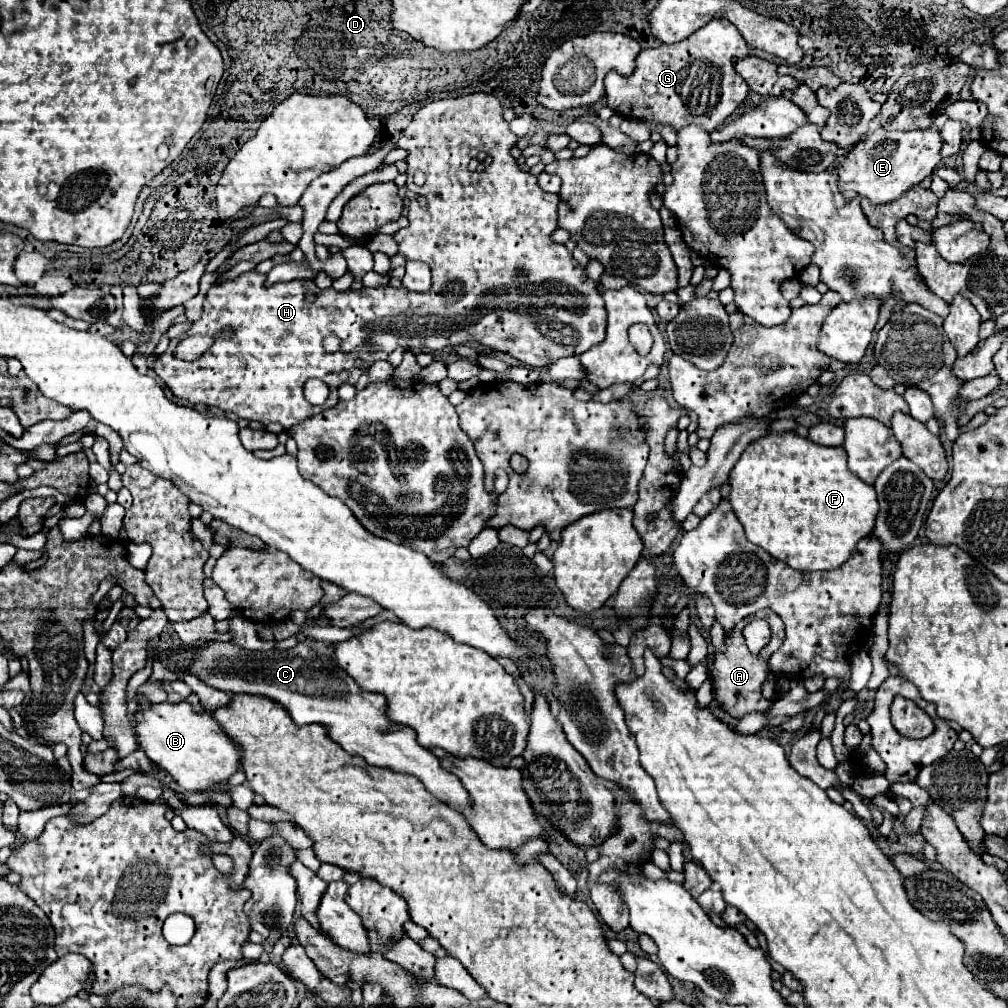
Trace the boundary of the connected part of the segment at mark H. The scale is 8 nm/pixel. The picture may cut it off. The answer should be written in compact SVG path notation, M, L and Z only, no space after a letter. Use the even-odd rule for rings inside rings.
M471 93L421 107L403 137L397 141L397 147L409 151L407 189L423 195L429 207L421 209L417 201L411 201L407 215L409 225L399 229L393 239L399 245L397 253L405 255L405 259L423 261L431 267L431 291L405 295L383 295L383 289L367 287L359 291L335 291L333 287L319 291L313 281L305 279L267 285L265 275L249 271L209 289L203 303L203 317L195 321L187 333L171 339L169 349L155 359L153 371L175 397L185 399L191 405L205 403L225 413L235 413L247 421L261 421L265 425L281 423L283 429L289 429L303 419L337 405L337 387L341 381L335 373L349 369L349 383L357 385L363 375L357 361L361 359L365 365L373 365L379 359L387 359L395 347L437 351L477 341L491 349L505 351L525 365L543 367L561 357L581 355L591 345L601 343L607 325L603 297L565 245L551 241L551 233L557 229L559 197L545 193L537 183L537 175L519 169L517 159L511 155L517 140L517 135L511 133L509 123L503 119L499 99L491 93ZM485 157L489 157L489 165L481 165ZM309 291L315 293L315 301L307 301ZM223 327L233 327L235 335L231 339L213 341L213 345L195 361L175 357L173 349L187 339L187 335L217 335ZM327 335L337 335L341 339L339 351L325 351L323 341ZM441 335L445 335L447 341L441 341ZM365 339L371 339L375 349L365 349ZM311 377L319 377L329 385L331 393L325 405L313 407L303 399L303 385Z

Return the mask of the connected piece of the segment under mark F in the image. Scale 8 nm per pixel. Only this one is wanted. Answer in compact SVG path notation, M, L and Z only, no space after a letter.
M795 431L769 433L749 443L729 473L729 485L729 503L743 523L747 539L797 571L837 569L849 559L855 543L873 531L879 511L875 489L849 471L843 447L823 447Z

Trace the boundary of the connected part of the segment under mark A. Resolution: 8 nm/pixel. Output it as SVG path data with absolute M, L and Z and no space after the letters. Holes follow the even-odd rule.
M765 609L765 611L759 611L755 615L749 615L743 619L745 625L741 625L741 629L735 625L735 631L731 637L727 637L727 651L725 653L719 653L715 657L715 663L713 667L709 669L709 679L713 681L713 691L715 691L715 697L717 701L733 715L733 717L743 717L747 713L753 711L753 693L759 693L761 689L761 683L765 681L763 677L763 671L767 671L767 659L771 653L775 653L783 641L785 641L785 629L783 629L783 621L777 613L773 613L771 609ZM753 619L765 619L769 625L771 625L771 641L761 649L759 657L753 657L751 651L747 649L745 645L745 639L743 639L743 629L747 623L751 623Z

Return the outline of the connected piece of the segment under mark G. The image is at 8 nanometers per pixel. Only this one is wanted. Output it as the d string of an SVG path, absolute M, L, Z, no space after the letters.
M713 19L709 21L709 25L697 29L685 41L643 49L637 55L637 67L629 77L623 77L611 71L605 77L607 105L627 119L653 119L659 123L667 123L677 131L683 129L685 125L699 125L701 129L711 133L725 123L725 119L737 109L737 105L749 93L747 83L743 81L741 75L735 73L735 67L733 67L733 59L745 57L745 53L749 53L749 47L745 45L745 39L741 37L741 33L737 33L737 29L729 21Z

